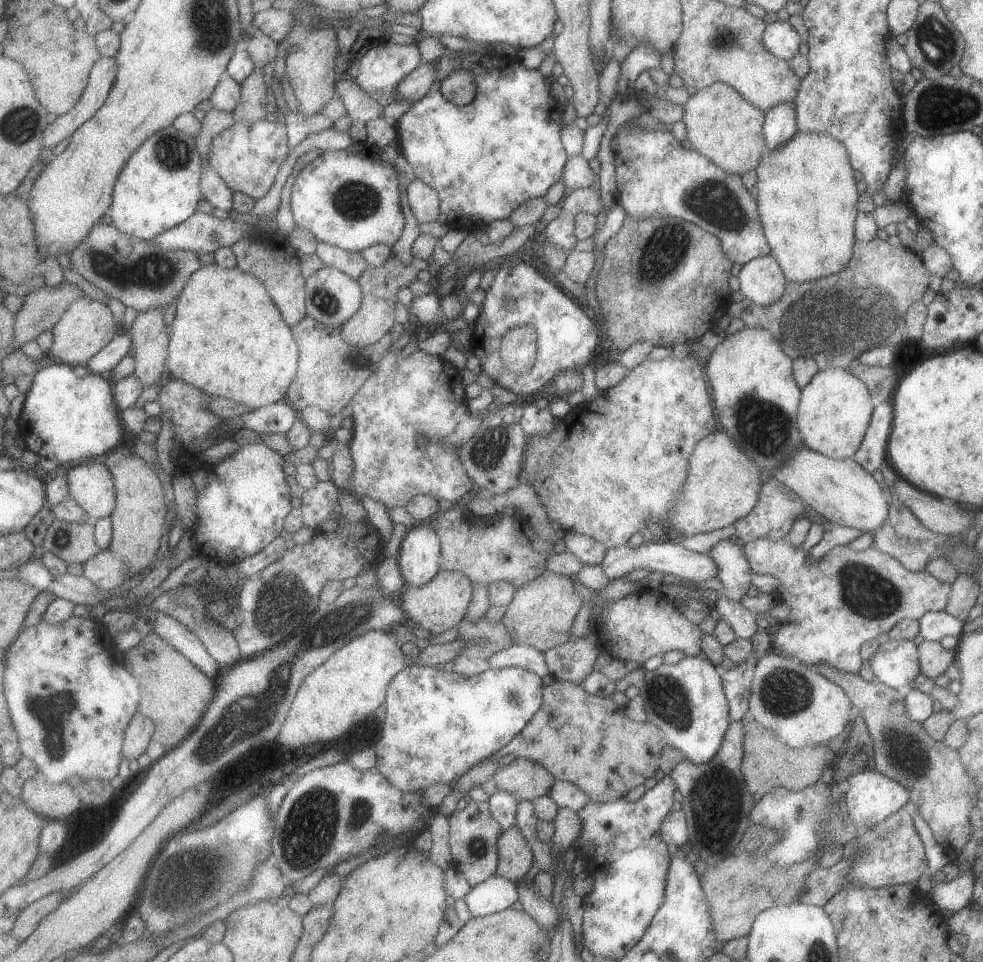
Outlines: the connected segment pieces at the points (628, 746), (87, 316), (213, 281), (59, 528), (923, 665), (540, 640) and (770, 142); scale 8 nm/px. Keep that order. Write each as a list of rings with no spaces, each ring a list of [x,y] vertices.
[[[554,680],[551,684],[548,686],[544,686],[542,690],[542,706],[538,708],[538,712],[534,714],[534,718],[530,720],[529,723],[526,724],[525,727],[522,728],[521,731],[519,731],[518,735],[515,735],[513,739],[509,740],[505,746],[502,746],[498,751],[495,751],[493,756],[489,756],[487,759],[490,759],[491,757],[495,757],[498,759],[501,756],[505,756],[505,754],[515,754],[517,757],[523,757],[526,758],[527,760],[534,761],[537,764],[540,764],[550,775],[554,778],[555,781],[567,781],[568,783],[574,784],[577,788],[580,788],[581,791],[583,791],[588,797],[591,803],[606,803],[609,801],[614,801],[617,799],[620,799],[621,797],[625,796],[627,792],[629,792],[631,789],[635,788],[635,786],[639,786],[639,784],[643,784],[647,778],[653,776],[653,772],[658,769],[658,762],[659,762],[659,757],[661,754],[661,751],[663,750],[663,747],[667,742],[663,739],[663,736],[661,734],[661,731],[652,723],[648,722],[647,720],[644,722],[641,721],[632,721],[631,719],[628,719],[625,714],[623,713],[624,707],[617,706],[615,703],[613,703],[613,700],[611,697],[608,696],[597,696],[591,693],[588,693],[584,688],[582,683],[575,684],[572,682],[567,682],[567,681],[557,681]]]
[[[83,294],[83,298],[75,300],[75,303],[71,304],[71,307],[67,308],[67,312],[63,314],[63,319],[55,324],[53,348],[49,358],[56,358],[57,361],[71,366],[87,367],[89,360],[102,352],[103,348],[115,340],[115,336],[118,336],[121,331],[121,325],[117,323],[107,304]]]
[[[219,264],[202,266],[191,276],[179,296],[176,317],[171,325],[167,372],[174,379],[193,384],[213,397],[242,403],[247,408],[261,409],[288,397],[299,367],[299,344],[282,310],[275,304],[266,285],[241,268],[221,268]]]
[[[57,519],[41,546],[43,552],[54,553],[69,565],[78,563],[83,566],[104,551],[97,543],[96,528],[92,521],[81,525]]]
[[[919,644],[916,648],[919,672],[934,679],[943,674],[949,664],[956,665],[955,649],[945,649],[941,644]]]
[[[545,571],[518,589],[507,581],[489,583],[487,588],[491,605],[506,607],[502,619],[512,644],[532,646],[544,653],[571,638],[569,628],[577,610],[582,606],[582,600],[575,592],[573,578]]]
[[[783,101],[766,110],[762,131],[766,152],[791,139],[798,132],[794,104],[791,101]]]

